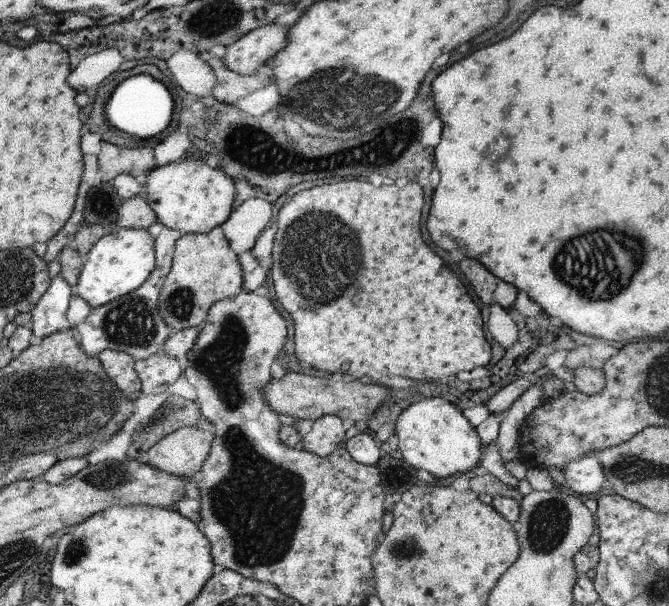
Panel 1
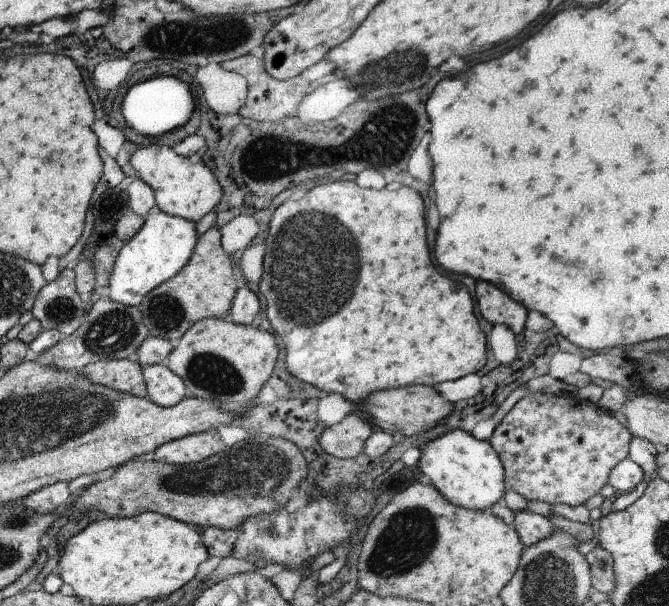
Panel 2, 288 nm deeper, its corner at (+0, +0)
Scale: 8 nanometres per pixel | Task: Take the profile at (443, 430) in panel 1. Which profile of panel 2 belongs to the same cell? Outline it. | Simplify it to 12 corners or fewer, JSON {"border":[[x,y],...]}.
{"border":[[449,430],[417,468],[447,502],[489,510],[505,470],[487,438]]}

